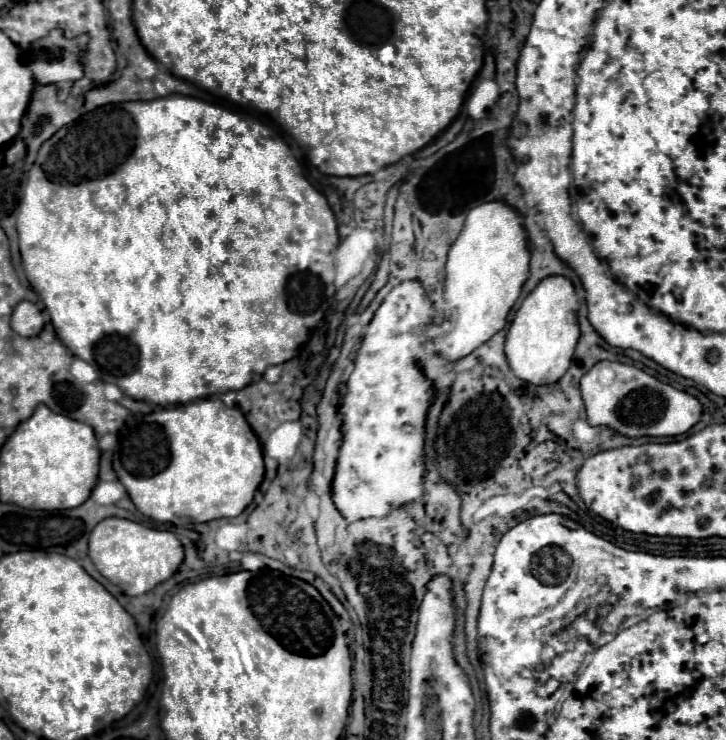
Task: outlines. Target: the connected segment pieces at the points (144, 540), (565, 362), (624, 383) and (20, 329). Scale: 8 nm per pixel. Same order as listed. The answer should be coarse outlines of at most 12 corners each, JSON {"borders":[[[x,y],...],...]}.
{"borders":[[[99,522],[89,558],[127,596],[153,590],[183,562],[173,532]],[[543,278],[505,340],[515,376],[553,384],[581,330],[569,278]],[[635,366],[581,378],[589,424],[631,438],[685,434],[695,396]],[[19,302],[11,328],[37,336],[45,320],[33,302]]]}

